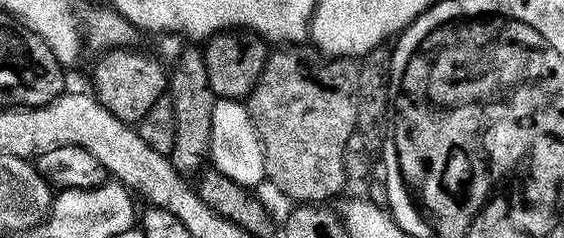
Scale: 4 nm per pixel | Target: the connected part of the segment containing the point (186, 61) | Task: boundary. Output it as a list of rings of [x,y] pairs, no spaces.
[[[199,48],[186,50],[179,57],[174,69],[171,68],[168,91],[175,119],[174,145],[169,159],[172,167],[181,176],[192,177],[205,166],[209,156],[212,113],[217,101],[216,95],[210,89],[203,52]]]

